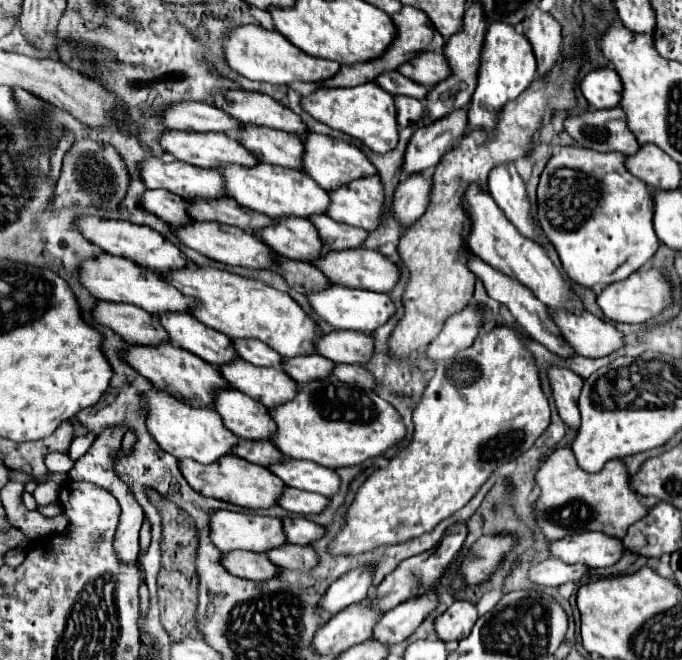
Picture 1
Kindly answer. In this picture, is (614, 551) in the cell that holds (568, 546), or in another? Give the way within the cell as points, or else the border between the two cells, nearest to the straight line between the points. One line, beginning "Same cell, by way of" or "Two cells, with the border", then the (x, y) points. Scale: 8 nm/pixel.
Same cell, by way of (581, 544)

